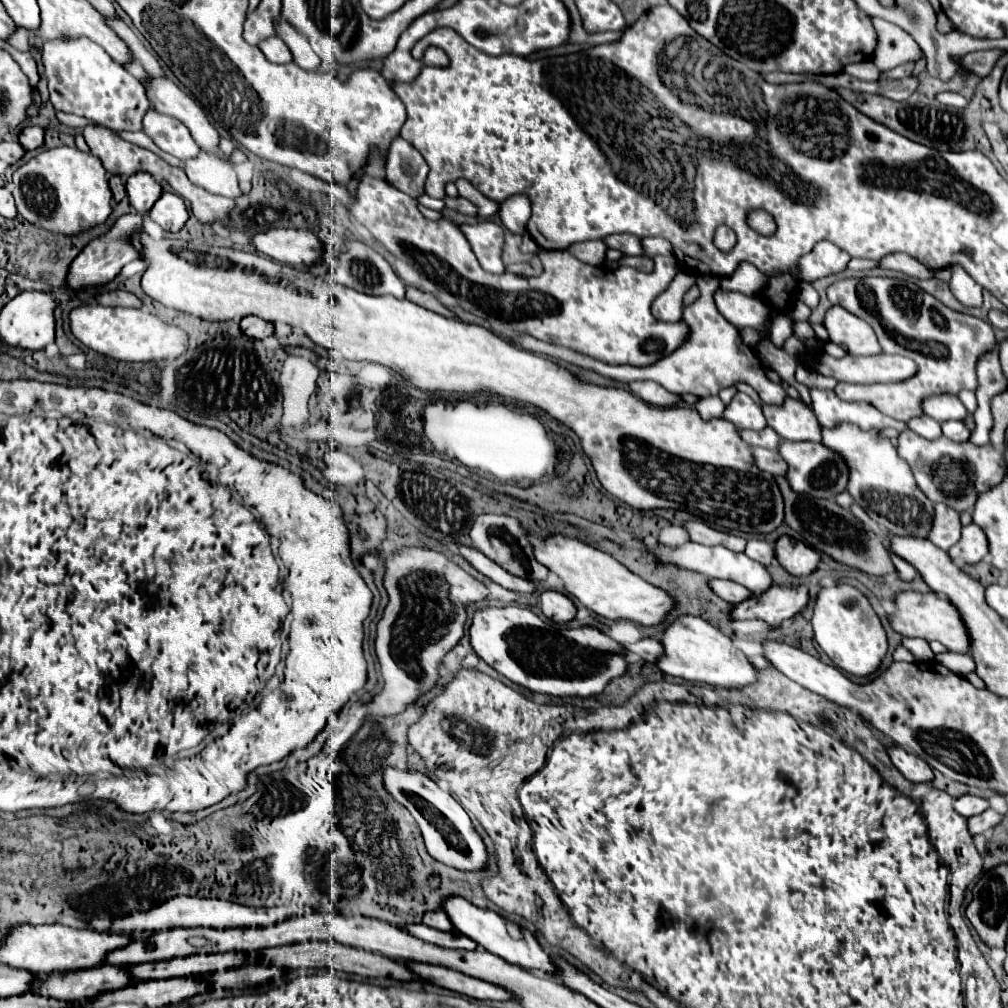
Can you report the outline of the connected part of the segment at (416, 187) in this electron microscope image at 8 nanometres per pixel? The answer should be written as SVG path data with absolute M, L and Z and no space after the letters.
M396 137L388 151L386 181L406 195L418 199L424 193L428 165L424 157L402 137Z

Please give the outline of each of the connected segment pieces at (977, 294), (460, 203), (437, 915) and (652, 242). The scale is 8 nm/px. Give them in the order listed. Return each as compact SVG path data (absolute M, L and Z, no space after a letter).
M960 265L952 267L950 289L962 305L966 305L966 307L980 307L982 305L982 287Z
M446 197L444 201L446 201L446 207L448 209L456 209L456 211L460 211L464 215L476 215L476 207L468 199L462 199L462 197L450 199L450 197Z
M430 911L424 915L424 925L432 927L432 929L438 929L438 931L454 931L454 925L452 921L448 919L448 915L444 911Z
M646 237L646 239L642 239L642 245L644 245L644 251L648 257L672 253L672 245L664 237Z

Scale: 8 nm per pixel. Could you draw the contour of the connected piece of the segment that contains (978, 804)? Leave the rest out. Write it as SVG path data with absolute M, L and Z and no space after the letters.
M962 795L954 801L954 811L960 813L962 817L980 815L986 809L988 809L988 801L982 797L976 797L976 795Z

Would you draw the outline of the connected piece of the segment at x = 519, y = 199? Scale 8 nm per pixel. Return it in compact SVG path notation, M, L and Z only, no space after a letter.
M512 195L506 201L500 203L498 215L502 219L502 225L516 233L516 235L524 235L526 231L526 221L530 219L530 199L528 195Z

